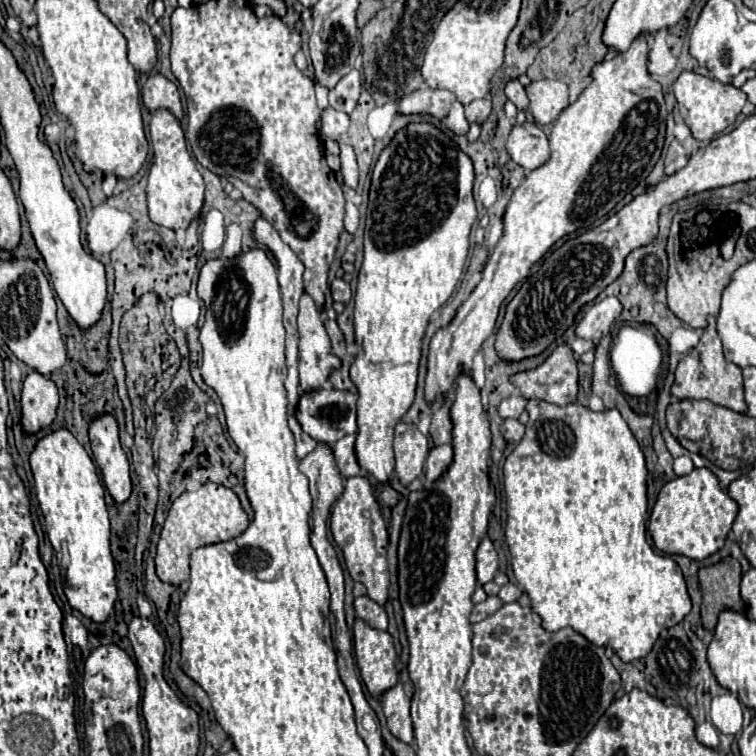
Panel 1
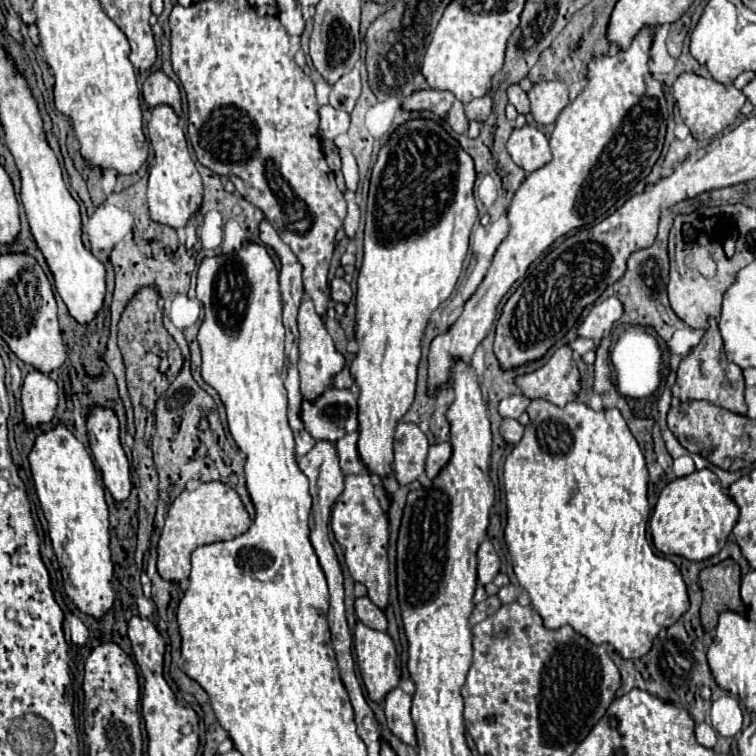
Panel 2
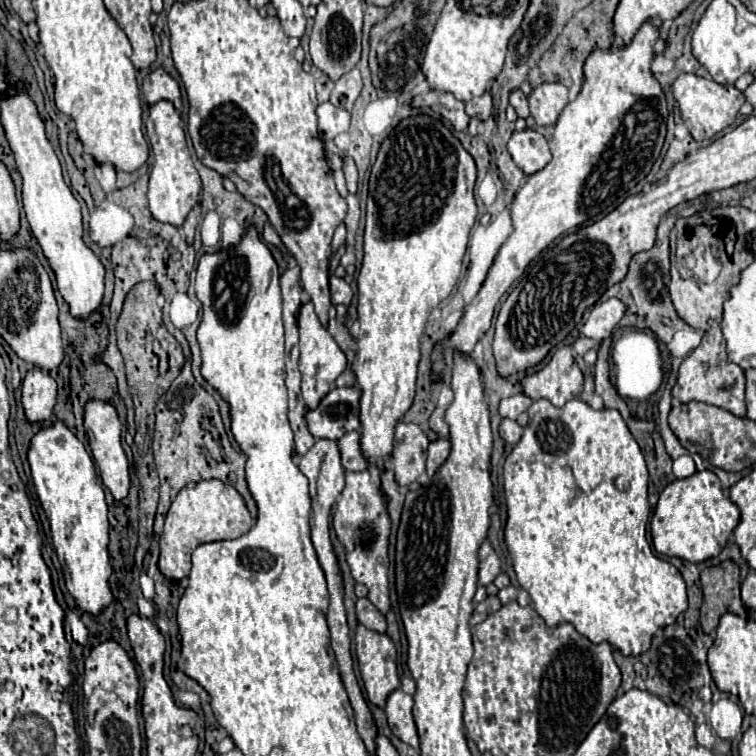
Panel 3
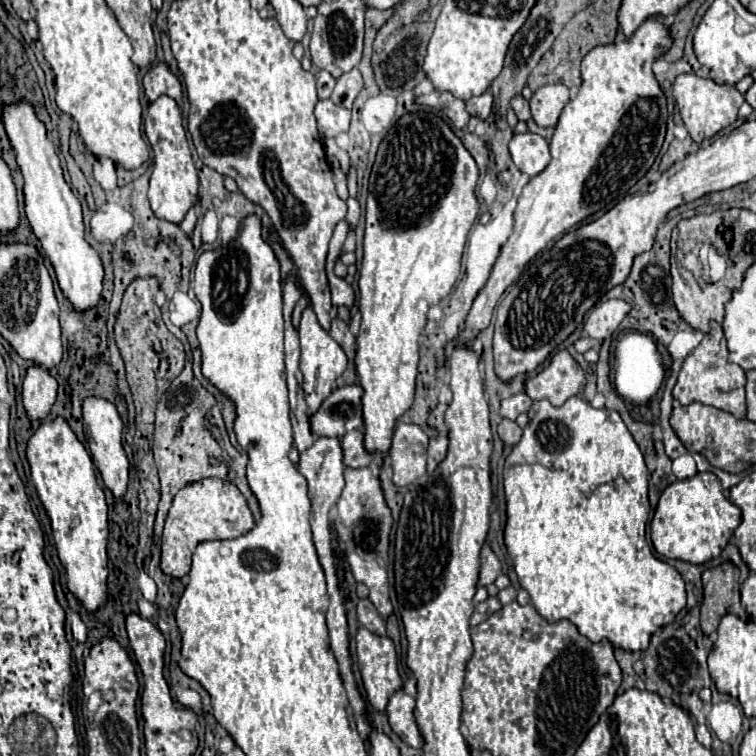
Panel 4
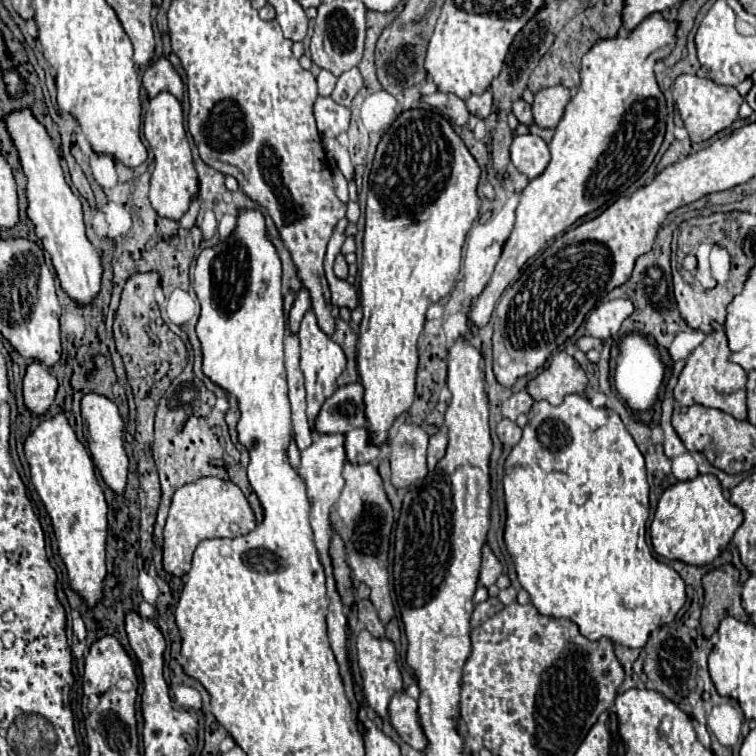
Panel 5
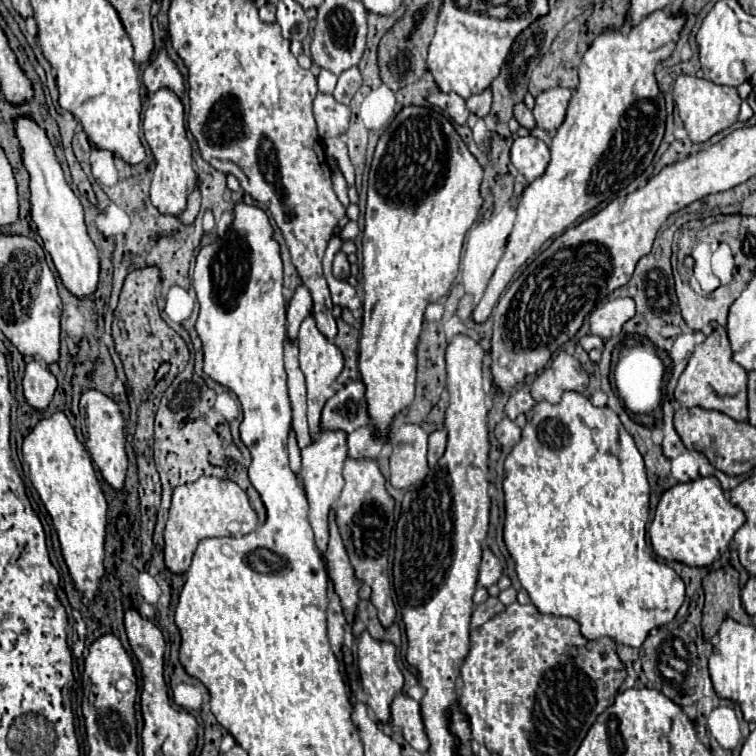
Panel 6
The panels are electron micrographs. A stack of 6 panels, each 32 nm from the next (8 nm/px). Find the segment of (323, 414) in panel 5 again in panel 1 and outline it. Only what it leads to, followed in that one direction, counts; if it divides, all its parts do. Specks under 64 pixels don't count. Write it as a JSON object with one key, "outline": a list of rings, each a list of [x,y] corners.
{"outline":[[[324,388],[318,392],[308,392],[302,394],[298,410],[296,410],[296,418],[302,424],[302,430],[306,434],[310,434],[316,442],[326,442],[326,444],[334,444],[336,440],[340,440],[346,434],[356,432],[356,400],[358,396],[348,392],[348,390],[336,390],[336,388]]]}

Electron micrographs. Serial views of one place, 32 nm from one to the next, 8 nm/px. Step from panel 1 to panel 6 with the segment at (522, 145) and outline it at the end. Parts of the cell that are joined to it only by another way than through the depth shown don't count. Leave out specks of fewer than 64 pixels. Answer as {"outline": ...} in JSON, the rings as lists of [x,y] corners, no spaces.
{"outline":[[[526,136],[526,138],[514,140],[510,158],[512,158],[512,164],[518,170],[518,174],[524,176],[524,180],[530,184],[532,180],[536,180],[544,174],[548,162],[550,162],[550,150],[542,140],[534,138],[534,136]]]}

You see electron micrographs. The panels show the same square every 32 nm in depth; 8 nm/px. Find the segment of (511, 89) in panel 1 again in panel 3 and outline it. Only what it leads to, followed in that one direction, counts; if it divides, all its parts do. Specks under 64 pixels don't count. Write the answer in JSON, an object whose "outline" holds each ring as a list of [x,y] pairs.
{"outline":[[[520,90],[512,92],[510,104],[514,106],[514,110],[516,110],[516,114],[518,114],[520,118],[528,118],[528,116],[530,116],[530,110],[528,110],[528,98],[526,98]]]}

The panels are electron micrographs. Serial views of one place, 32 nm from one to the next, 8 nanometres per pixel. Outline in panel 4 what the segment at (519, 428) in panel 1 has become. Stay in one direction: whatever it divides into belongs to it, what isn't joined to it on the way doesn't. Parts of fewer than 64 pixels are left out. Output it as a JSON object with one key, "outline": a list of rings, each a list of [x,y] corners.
{"outline":[[[504,418],[504,420],[498,424],[498,436],[500,436],[500,440],[502,440],[504,444],[514,446],[514,444],[520,440],[520,436],[522,436],[522,428],[520,428],[516,422]]]}

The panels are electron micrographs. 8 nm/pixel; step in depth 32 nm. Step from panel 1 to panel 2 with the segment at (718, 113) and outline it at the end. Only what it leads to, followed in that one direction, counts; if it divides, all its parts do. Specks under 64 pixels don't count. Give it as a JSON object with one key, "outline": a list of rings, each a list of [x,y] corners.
{"outline":[[[692,72],[680,74],[672,86],[672,92],[674,92],[674,98],[678,102],[680,116],[684,118],[684,124],[690,128],[690,134],[700,142],[710,140],[718,132],[722,132],[724,128],[732,126],[736,122],[736,116],[738,116],[742,104],[746,102],[746,96],[742,94],[742,90],[734,88],[732,84],[724,86],[712,78],[708,80],[708,78],[696,76]]]}

